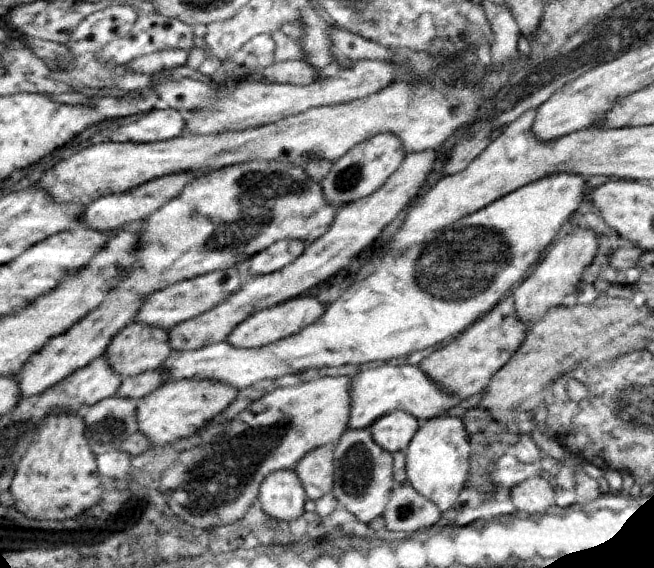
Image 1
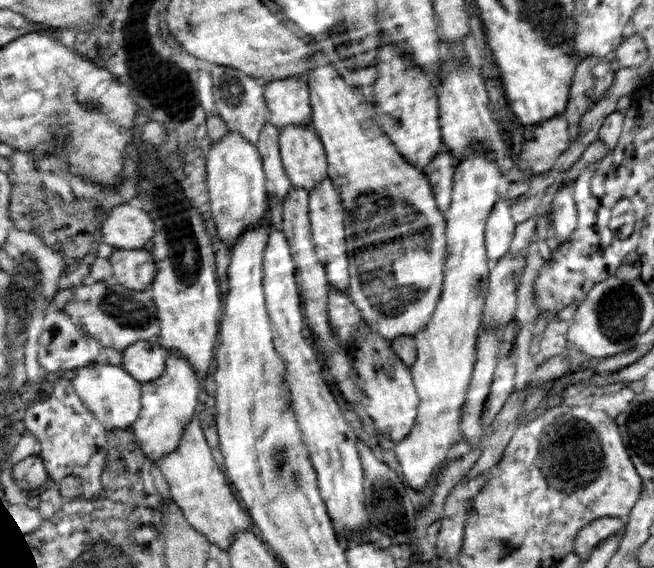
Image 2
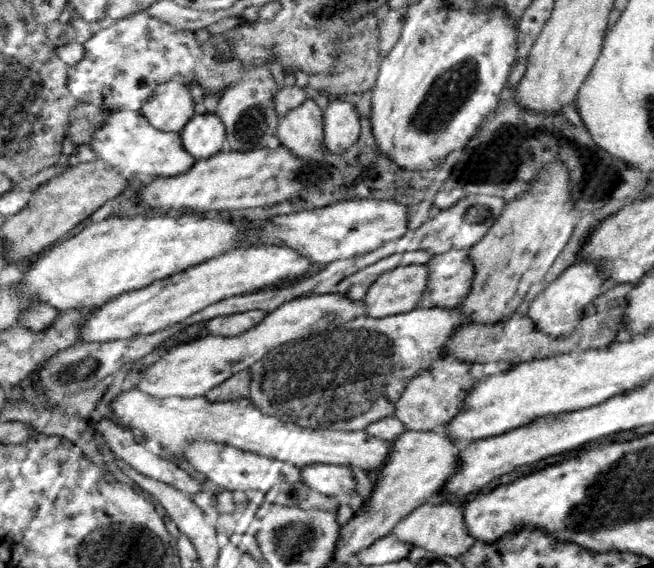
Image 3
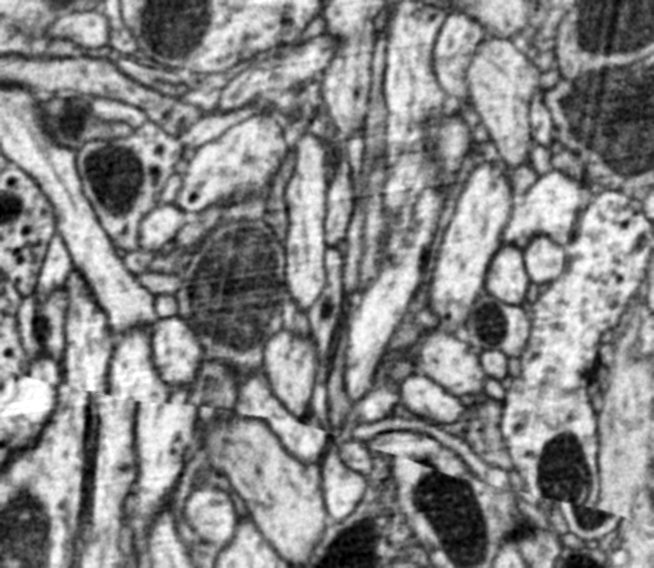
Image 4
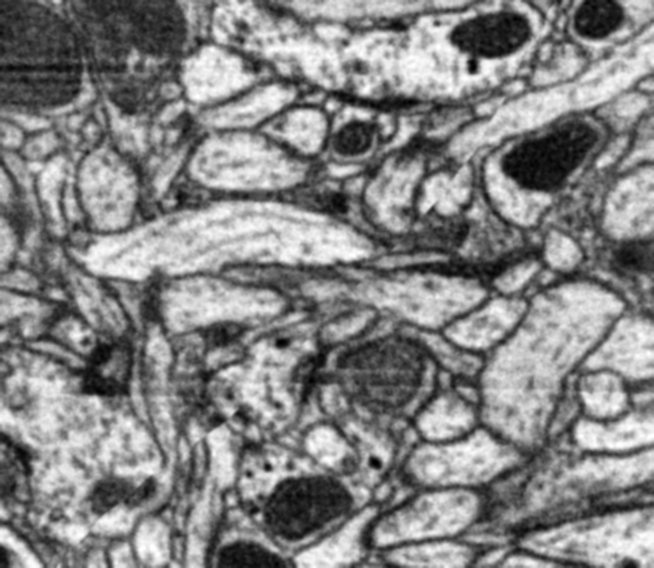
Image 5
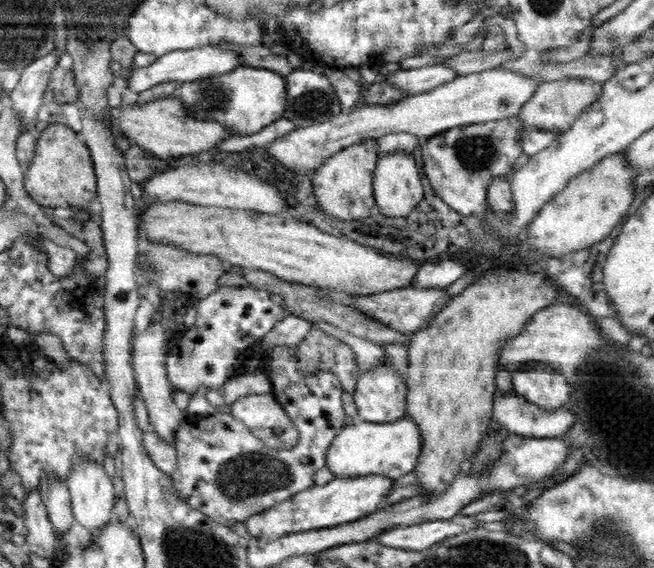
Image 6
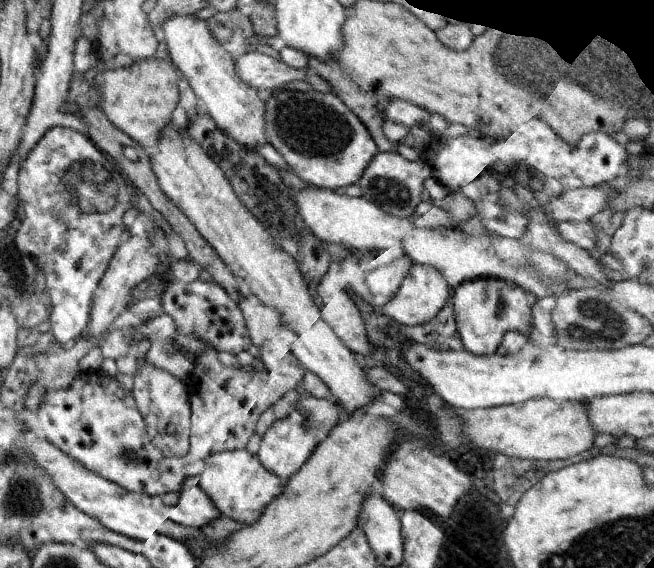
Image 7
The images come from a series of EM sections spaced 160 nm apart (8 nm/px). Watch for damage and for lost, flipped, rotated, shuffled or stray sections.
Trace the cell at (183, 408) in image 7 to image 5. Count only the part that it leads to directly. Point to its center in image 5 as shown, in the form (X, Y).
(328, 445)

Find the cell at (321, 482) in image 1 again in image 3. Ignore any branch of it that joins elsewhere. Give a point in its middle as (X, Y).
(302, 130)

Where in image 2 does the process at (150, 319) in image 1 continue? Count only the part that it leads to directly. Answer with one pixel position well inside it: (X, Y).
(326, 209)

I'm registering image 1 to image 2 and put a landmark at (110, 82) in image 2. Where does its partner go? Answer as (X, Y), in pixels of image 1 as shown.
(145, 544)

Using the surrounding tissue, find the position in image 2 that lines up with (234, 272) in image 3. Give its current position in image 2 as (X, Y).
(285, 338)

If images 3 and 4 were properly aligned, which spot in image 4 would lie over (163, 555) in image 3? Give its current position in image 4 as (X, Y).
(157, 56)

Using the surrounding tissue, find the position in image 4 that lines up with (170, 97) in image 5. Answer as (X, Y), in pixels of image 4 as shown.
(561, 143)

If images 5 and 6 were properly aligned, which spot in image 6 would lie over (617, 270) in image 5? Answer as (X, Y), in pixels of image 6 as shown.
(564, 253)

